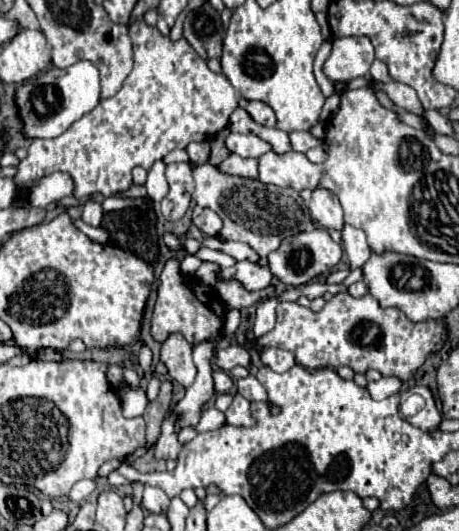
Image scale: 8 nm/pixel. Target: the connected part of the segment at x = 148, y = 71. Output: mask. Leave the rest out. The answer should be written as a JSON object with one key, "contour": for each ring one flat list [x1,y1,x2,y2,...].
{"contour":[[145,21,131,23,129,35,133,39,135,65,121,91,109,99,103,99,91,113,75,121,63,135,55,139,33,139,33,143,29,145,29,155,17,167,17,185,41,179,55,171,67,171,75,181,77,199,85,199,93,193,111,197,115,193,127,191,133,185,133,167,139,165,149,171,151,165,163,159,171,149,187,147,191,141,205,141,227,127,229,115,239,105,239,95,223,73,213,73,185,39,171,41,169,37,161,35,157,27,147,25]]}

